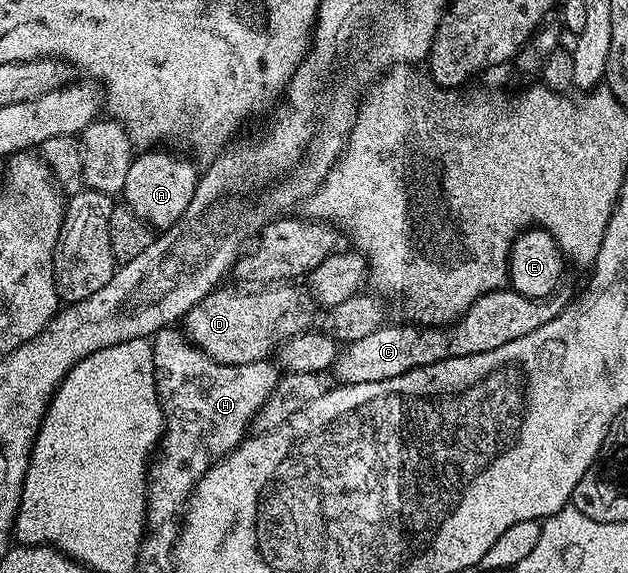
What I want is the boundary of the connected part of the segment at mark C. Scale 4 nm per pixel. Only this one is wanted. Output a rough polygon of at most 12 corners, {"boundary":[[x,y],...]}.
{"boundary":[[488,291],[451,325],[385,325],[343,344],[340,385],[386,381],[542,329],[574,291]]}

